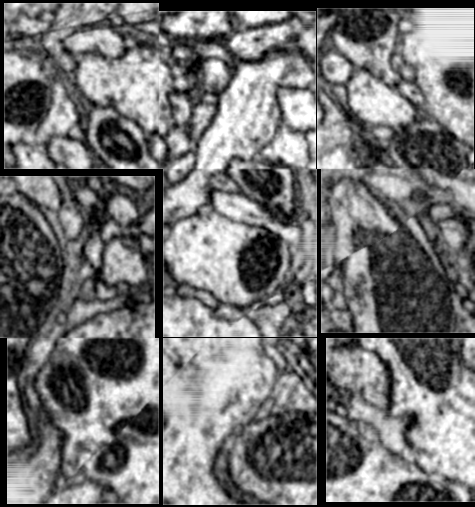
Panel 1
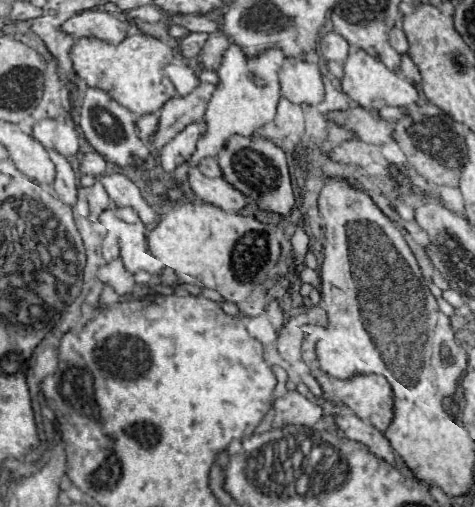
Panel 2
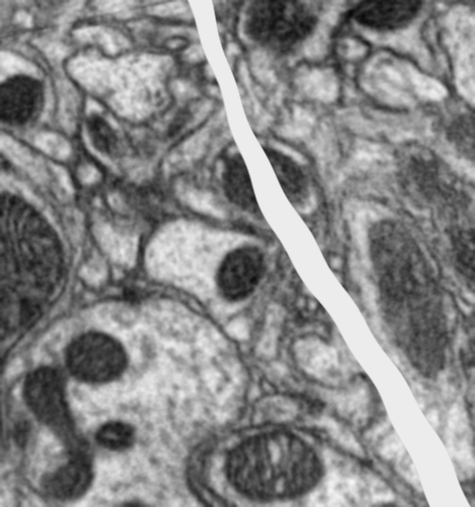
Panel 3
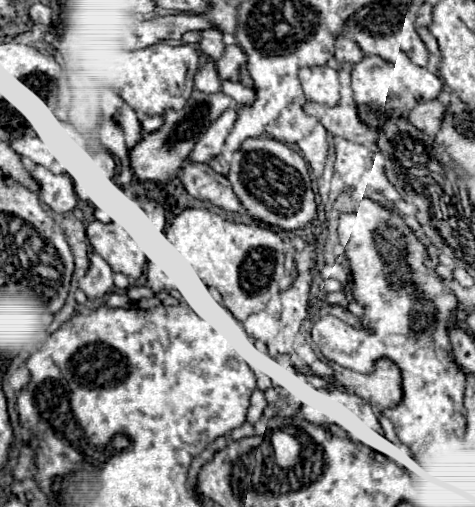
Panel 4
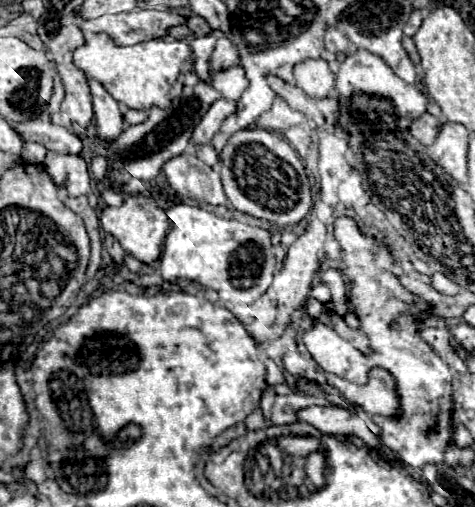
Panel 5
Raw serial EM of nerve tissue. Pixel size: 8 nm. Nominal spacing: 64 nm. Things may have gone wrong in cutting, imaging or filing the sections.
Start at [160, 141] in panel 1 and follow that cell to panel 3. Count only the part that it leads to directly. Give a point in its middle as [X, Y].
[137, 135]

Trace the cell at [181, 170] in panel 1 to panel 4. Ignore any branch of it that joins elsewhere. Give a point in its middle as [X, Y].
[212, 142]

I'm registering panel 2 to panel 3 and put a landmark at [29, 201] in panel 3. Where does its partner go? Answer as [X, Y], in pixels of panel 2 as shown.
[47, 203]

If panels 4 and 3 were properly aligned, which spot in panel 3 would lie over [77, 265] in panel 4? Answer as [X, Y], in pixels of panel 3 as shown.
[76, 253]

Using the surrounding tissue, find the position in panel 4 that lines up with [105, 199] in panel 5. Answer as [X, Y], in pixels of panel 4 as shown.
[89, 211]

